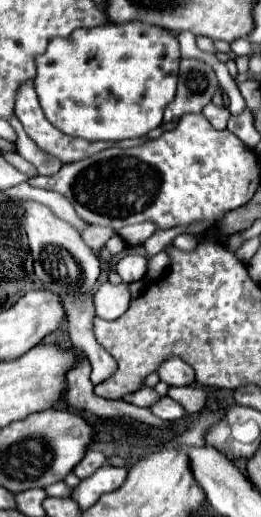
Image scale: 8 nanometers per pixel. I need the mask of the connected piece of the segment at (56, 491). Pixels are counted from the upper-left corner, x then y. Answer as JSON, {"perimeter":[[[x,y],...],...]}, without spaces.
{"perimeter":[[[65,481],[55,483],[55,485],[49,485],[45,491],[47,491],[47,495],[51,495],[51,497],[69,497],[69,495],[73,493],[73,489],[71,489],[69,485],[65,485]]]}

